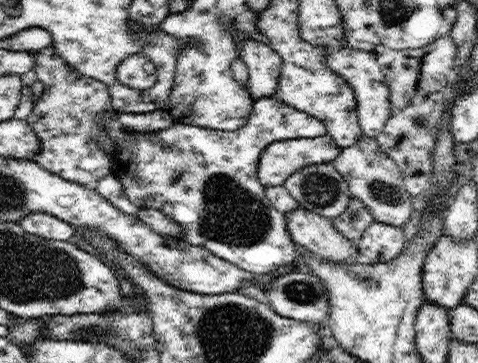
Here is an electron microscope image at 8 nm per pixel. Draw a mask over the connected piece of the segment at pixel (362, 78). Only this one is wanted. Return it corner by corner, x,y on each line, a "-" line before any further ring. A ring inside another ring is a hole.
339,48
329,51
325,65
341,75
346,83
352,87
357,99
357,115
363,136
376,138
390,117
389,87
385,76
381,72
376,55
374,52
361,51
361,49

